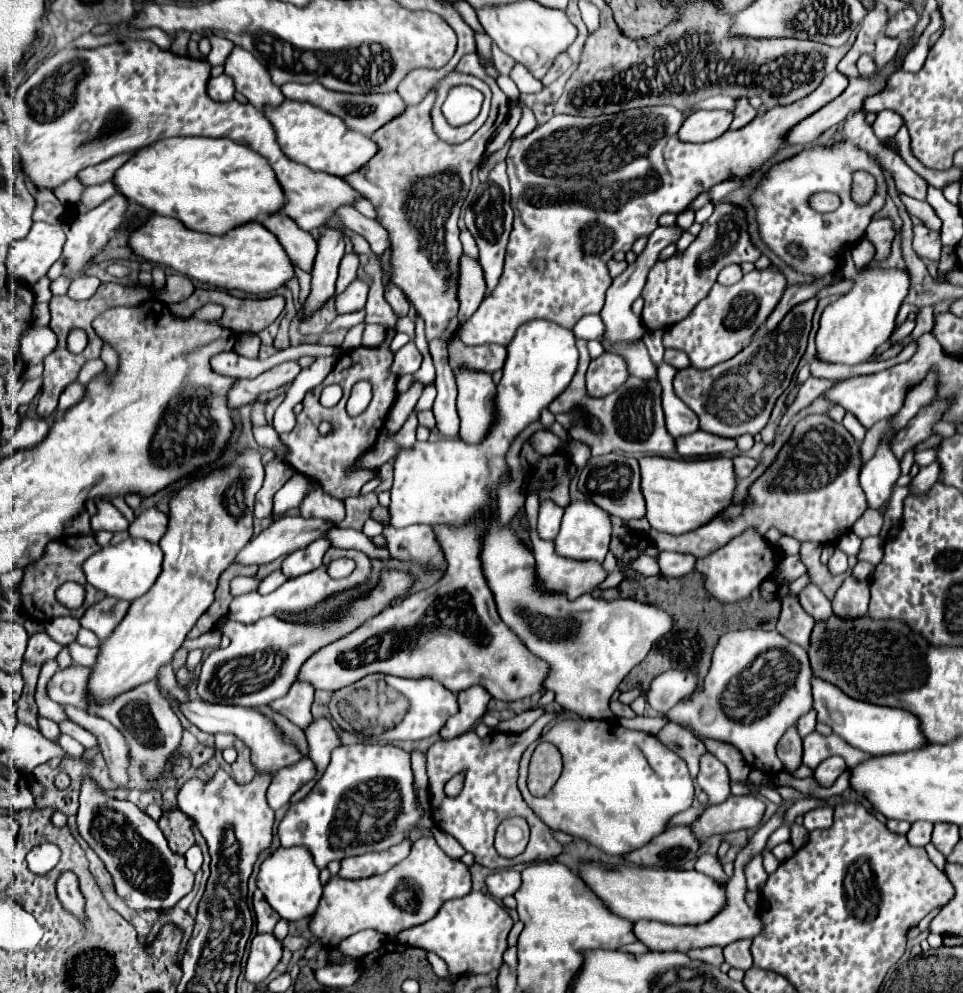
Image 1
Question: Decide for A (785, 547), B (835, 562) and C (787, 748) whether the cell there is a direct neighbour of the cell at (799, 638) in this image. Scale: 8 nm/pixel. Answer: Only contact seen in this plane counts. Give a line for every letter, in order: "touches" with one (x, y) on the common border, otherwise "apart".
A: apart
B: apart
C: apart

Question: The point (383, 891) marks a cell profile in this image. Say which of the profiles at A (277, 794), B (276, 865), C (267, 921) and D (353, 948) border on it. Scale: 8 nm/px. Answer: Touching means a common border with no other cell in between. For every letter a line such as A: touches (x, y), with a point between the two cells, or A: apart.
A: apart
B: touches (318, 901)
C: apart
D: touches (375, 931)

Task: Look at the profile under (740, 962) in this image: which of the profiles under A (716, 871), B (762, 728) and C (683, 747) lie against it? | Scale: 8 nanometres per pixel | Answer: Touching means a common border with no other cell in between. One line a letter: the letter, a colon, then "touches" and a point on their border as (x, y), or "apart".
A: apart
B: apart
C: apart

